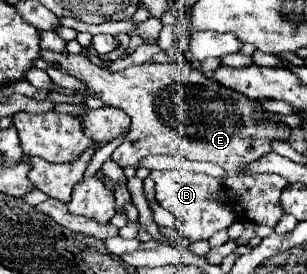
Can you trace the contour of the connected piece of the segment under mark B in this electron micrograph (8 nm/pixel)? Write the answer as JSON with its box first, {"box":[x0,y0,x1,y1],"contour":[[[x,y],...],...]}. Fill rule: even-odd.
{"box":[150,170,238,242],"contour":[[[152,170],[150,178],[156,184],[158,204],[166,208],[170,214],[174,214],[174,218],[178,220],[178,230],[190,242],[196,242],[202,238],[208,240],[214,232],[226,230],[232,222],[238,220],[238,216],[226,204],[222,204],[216,194],[210,192],[210,186],[214,182],[210,182],[206,174],[196,174],[188,170]]]}

